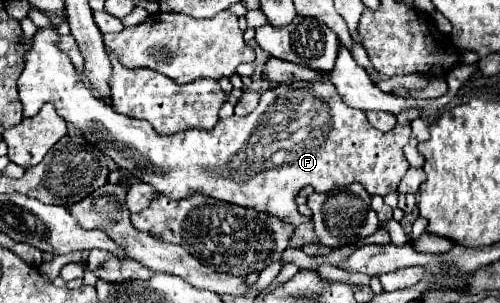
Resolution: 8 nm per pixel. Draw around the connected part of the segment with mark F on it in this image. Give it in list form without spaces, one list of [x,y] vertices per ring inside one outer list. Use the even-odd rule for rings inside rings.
[[[56,23],[50,27],[38,29],[32,37],[32,45],[26,51],[24,59],[24,71],[18,79],[18,91],[20,101],[24,105],[24,117],[32,117],[40,111],[44,103],[52,103],[60,117],[68,123],[72,123],[90,143],[100,147],[106,155],[110,155],[118,167],[134,171],[134,177],[142,179],[144,183],[156,187],[156,191],[164,193],[170,199],[184,199],[192,193],[202,193],[220,201],[236,203],[242,207],[252,207],[258,211],[270,211],[274,215],[280,215],[280,219],[292,223],[296,227],[290,245],[302,247],[306,243],[314,243],[314,227],[308,217],[302,217],[296,209],[296,195],[304,185],[312,185],[320,193],[328,193],[336,187],[344,187],[352,181],[358,181],[370,195],[388,195],[396,191],[400,179],[408,171],[408,163],[402,155],[402,147],[410,139],[410,123],[402,125],[396,123],[394,131],[378,131],[374,129],[364,111],[356,111],[348,107],[340,95],[336,93],[336,87],[328,79],[306,83],[284,83],[274,89],[262,91],[260,103],[254,113],[248,117],[232,115],[224,121],[218,121],[214,129],[202,131],[202,129],[190,129],[176,135],[160,137],[154,133],[148,121],[130,119],[124,115],[118,115],[110,105],[104,105],[94,93],[92,87],[82,81],[82,75],[72,65],[70,57],[58,47],[60,33],[56,29]]]

